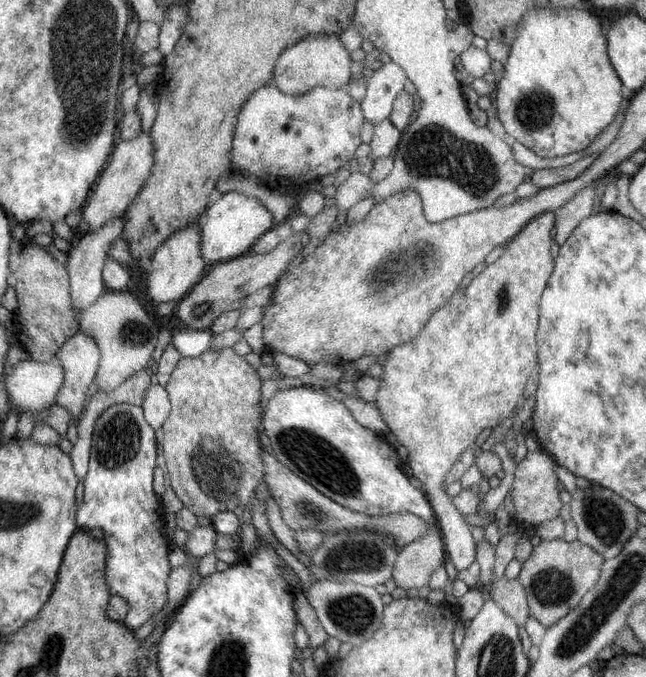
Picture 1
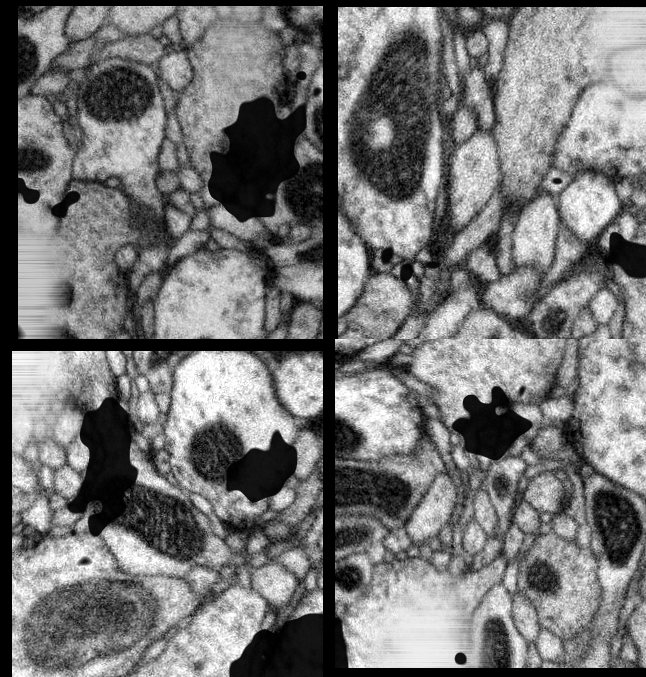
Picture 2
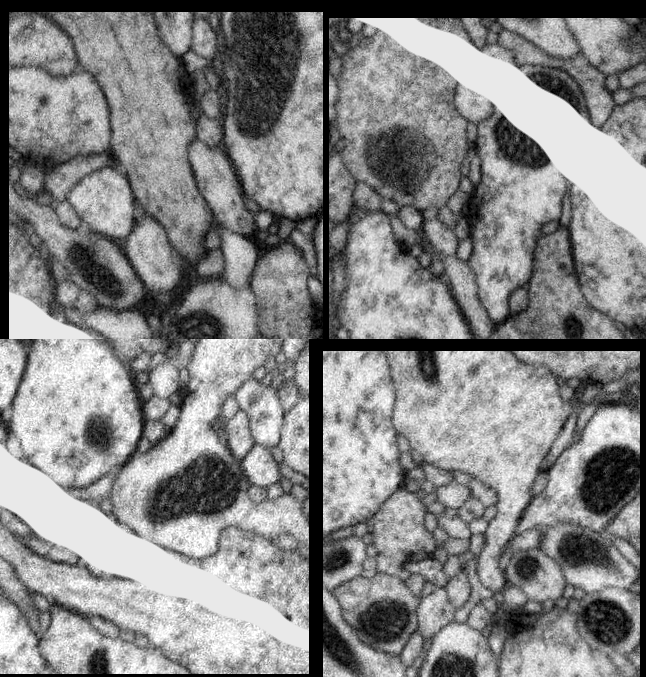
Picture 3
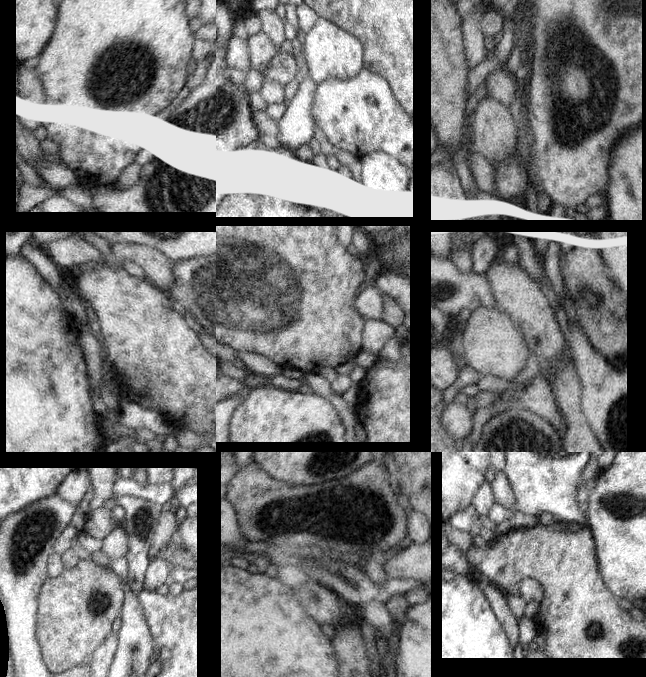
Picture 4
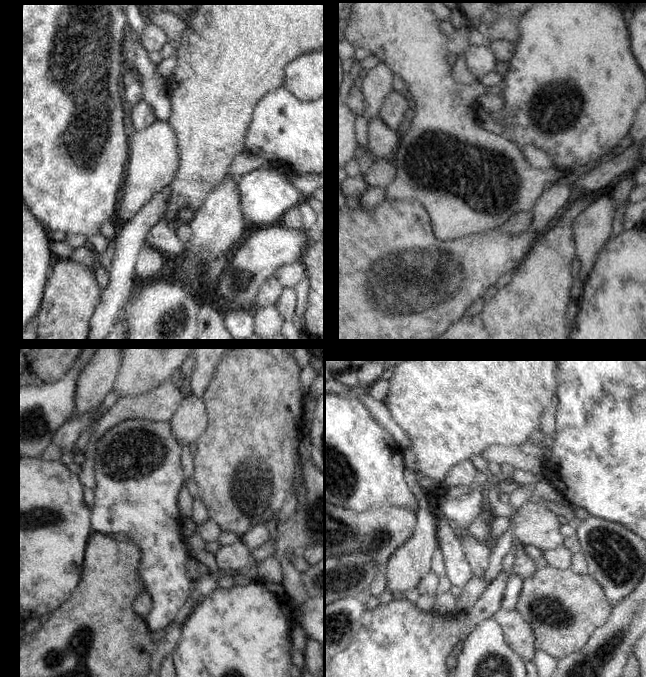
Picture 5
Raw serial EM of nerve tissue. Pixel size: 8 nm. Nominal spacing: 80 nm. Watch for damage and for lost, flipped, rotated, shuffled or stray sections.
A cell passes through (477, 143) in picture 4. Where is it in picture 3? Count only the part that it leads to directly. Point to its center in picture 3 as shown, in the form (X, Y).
(212, 169)

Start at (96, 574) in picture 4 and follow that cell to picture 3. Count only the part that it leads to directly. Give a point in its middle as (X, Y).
(383, 608)

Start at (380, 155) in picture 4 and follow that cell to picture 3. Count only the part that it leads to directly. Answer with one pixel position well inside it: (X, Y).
(105, 200)

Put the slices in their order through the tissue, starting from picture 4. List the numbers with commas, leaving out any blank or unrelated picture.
4, 2, 5, 1, 3

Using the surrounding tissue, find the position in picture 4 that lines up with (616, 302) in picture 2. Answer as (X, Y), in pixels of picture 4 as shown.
(355, 296)

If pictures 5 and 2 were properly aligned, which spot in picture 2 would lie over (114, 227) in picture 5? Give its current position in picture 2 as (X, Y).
(433, 251)

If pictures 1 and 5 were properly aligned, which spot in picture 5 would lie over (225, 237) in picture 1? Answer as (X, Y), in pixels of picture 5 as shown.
(258, 205)

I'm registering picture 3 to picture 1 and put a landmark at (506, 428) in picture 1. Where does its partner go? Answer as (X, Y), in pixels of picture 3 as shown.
(430, 468)

